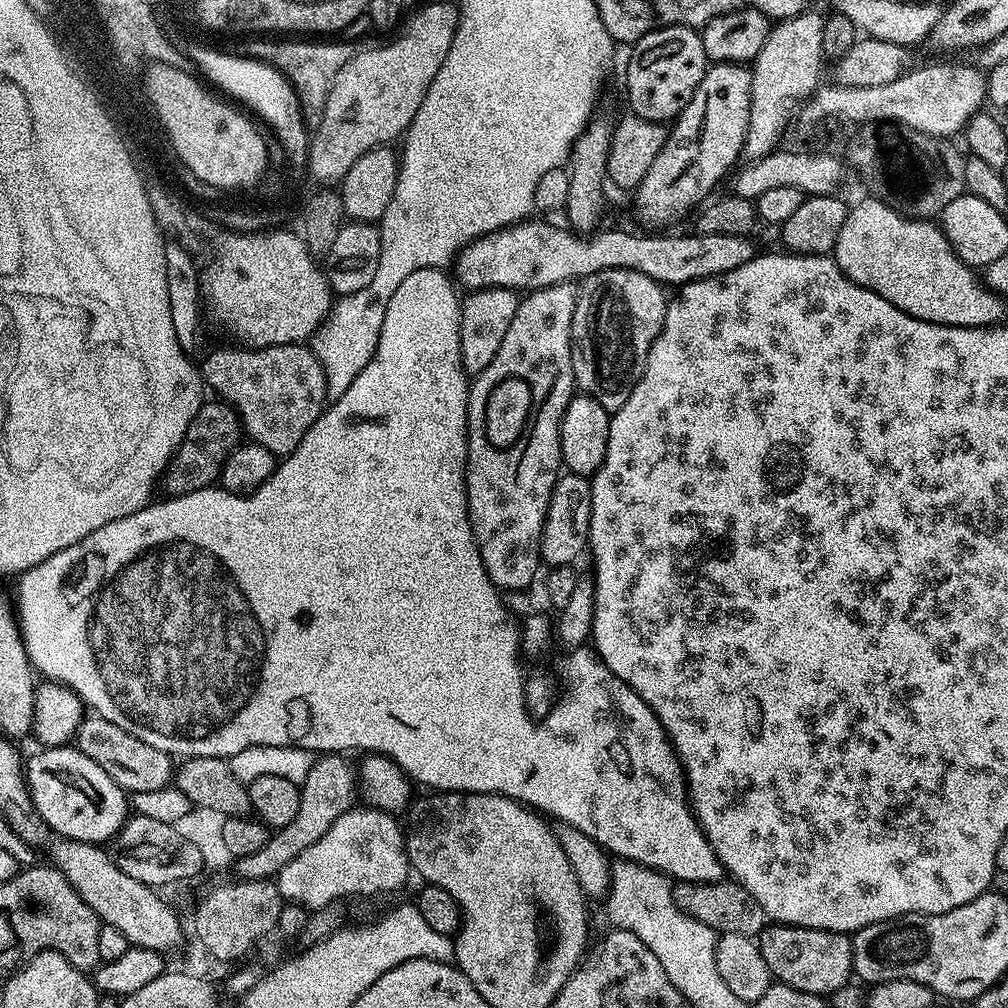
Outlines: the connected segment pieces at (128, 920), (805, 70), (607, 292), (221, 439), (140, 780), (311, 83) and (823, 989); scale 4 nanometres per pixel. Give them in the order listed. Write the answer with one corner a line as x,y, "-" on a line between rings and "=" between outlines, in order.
56,838
53,841
48,848
52,855
51,863
68,879
70,886
78,890
80,897
92,907
100,921
126,934
129,945
169,954
183,942
184,928
175,910
160,897
161,893
118,870
103,847
84,844
81,840
=
808,9
790,19
777,21
770,29
762,50
752,62
750,123
747,126
743,157
755,162
775,151
798,105
819,87
824,63
822,34
825,17
=
625,268
595,272
592,276
583,277
582,283
579,285
576,305
574,306
574,318
572,319
572,373
576,379
576,388
585,395
594,398
610,414
625,405
633,392
634,386
642,378
648,355
652,349
652,343
658,339
660,332
664,328
664,315
668,309
668,300
666,295
664,296
664,292
665,289
646,274
638,274
634,270
626,270
=
206,402
194,414
194,422
186,426
186,434
178,446
172,463
165,468
162,477
165,497
185,496
194,490
211,488
219,481
220,472
228,456
242,443
242,429
240,418
230,405
223,402
=
85,715
76,731
74,744
82,754
86,754
86,758
98,762
98,766
102,766
102,770
106,770
106,774
110,774
125,793
162,790
173,783
173,757
162,750
154,750
154,746
146,746
146,742
134,738
134,734
126,734
122,726
114,726
114,722
101,716
=
248,38
242,49
243,55
252,57
255,60
261,60
276,68
292,84
297,92
298,102
301,103
301,112
304,115
304,121
309,129
315,130
322,122
326,114
326,98
330,98
330,90
334,86
334,78
338,78
338,70
350,62
350,58
356,55
357,45
352,44
332,44
336,42
309,42
304,38
=
772,922
760,933
758,943
773,981
794,986
794,990
806,990
806,994
828,998
853,979
852,938
847,932
795,928

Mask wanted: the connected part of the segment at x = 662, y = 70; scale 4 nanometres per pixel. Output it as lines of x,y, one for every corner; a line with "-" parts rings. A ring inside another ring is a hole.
667,24
665,28
654,28
640,40
631,45
632,57
628,60
628,69
624,72
624,84
628,87
628,104
635,115
647,120
661,122
675,121
676,117
694,98
694,90
698,82
702,82
704,73
710,67
710,61
704,49
704,37
697,29
686,24

